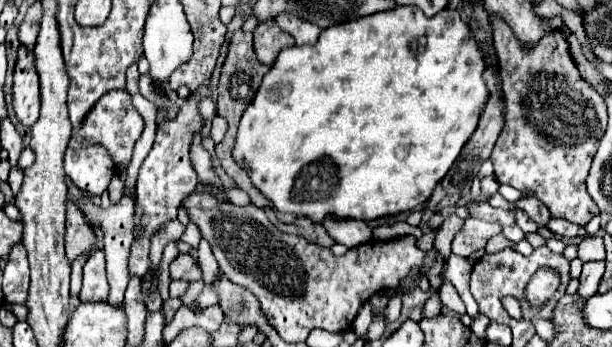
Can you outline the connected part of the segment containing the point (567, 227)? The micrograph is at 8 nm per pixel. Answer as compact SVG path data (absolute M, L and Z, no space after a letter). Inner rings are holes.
M550 218L546 224L556 236L566 236L566 238L576 238L576 236L586 236L586 230L582 226L576 226L564 218Z

